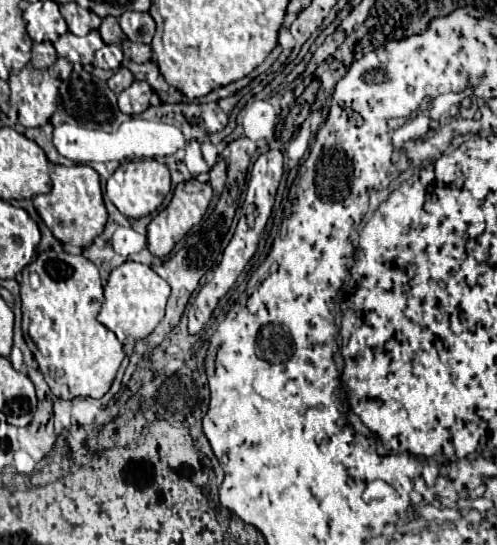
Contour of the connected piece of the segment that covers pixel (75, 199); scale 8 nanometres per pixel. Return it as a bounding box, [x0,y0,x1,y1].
[33,165,107,249]

